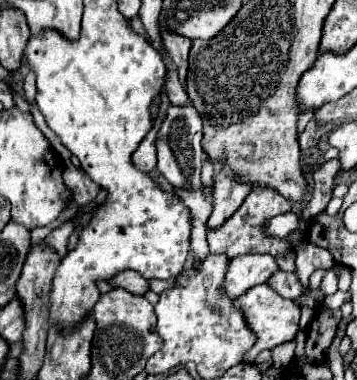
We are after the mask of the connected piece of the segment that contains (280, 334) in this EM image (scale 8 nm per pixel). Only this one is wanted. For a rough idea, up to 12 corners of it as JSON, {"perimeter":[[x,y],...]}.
{"perimeter":[[268,285],[234,301],[256,343],[244,363],[262,349],[294,339],[300,305]]}

